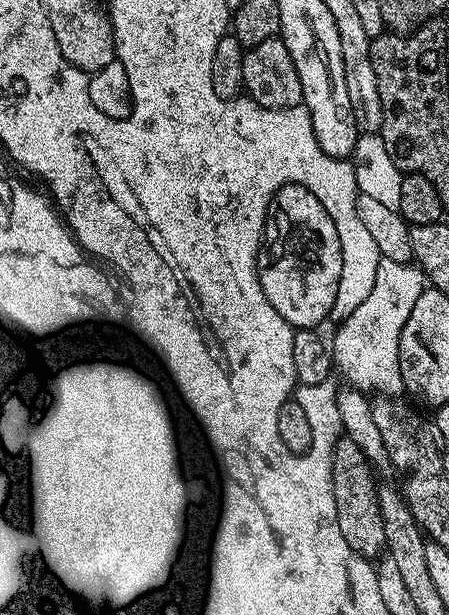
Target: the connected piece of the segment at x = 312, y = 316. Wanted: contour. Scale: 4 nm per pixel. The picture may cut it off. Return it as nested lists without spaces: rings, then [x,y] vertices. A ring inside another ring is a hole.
[[[283,185],[272,197],[272,205],[268,208],[264,241],[266,256],[260,269],[260,282],[274,311],[278,311],[293,330],[310,329],[319,326],[319,321],[329,320],[334,295],[338,295],[338,279],[342,279],[342,247],[338,243],[338,231],[334,231],[334,219],[322,203],[305,186]]]

